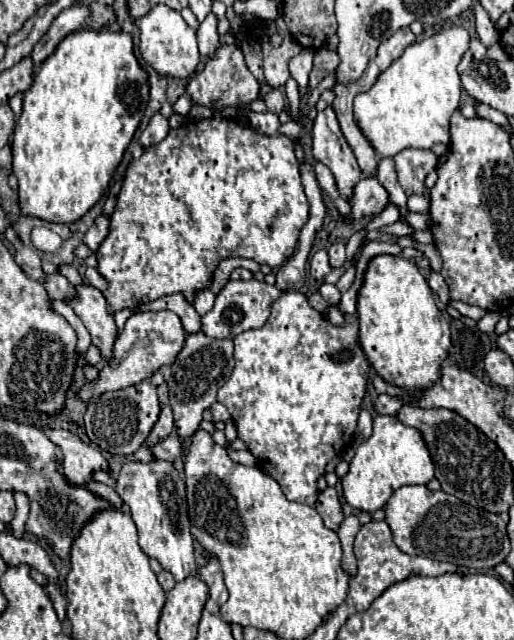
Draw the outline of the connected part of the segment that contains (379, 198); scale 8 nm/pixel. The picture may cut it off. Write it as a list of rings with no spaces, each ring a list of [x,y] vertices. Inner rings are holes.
[[[367,176],[357,184],[349,204],[351,204],[351,212],[347,216],[341,216],[341,220],[359,222],[381,214],[381,210],[389,204],[389,194],[385,192],[385,188],[381,188],[375,176]]]

